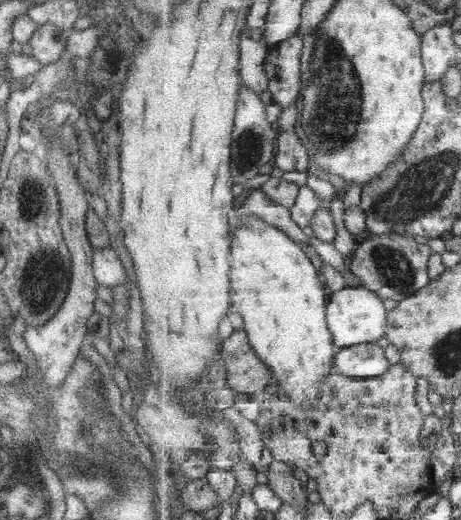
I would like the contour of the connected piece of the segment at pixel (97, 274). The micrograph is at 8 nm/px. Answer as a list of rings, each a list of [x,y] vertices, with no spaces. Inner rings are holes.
[[[110,248],[92,250],[91,268],[94,279],[103,286],[111,288],[123,282],[124,268]]]

